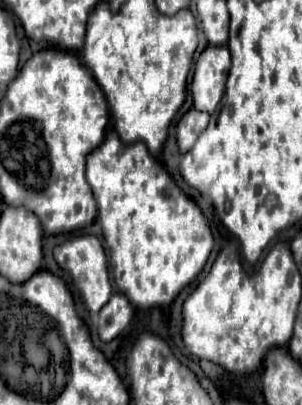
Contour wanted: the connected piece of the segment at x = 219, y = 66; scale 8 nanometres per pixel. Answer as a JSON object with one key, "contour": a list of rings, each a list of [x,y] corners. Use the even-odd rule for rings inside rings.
{"contour":[[[209,45],[197,59],[191,93],[193,105],[199,111],[213,113],[225,93],[225,81],[231,67],[231,55],[225,45]]]}

